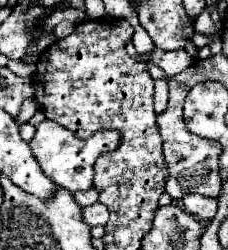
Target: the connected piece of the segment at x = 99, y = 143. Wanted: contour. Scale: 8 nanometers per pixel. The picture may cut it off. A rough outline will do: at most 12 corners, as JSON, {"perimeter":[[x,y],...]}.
{"perimeter":[[45,118],[29,148],[69,192],[93,188],[93,164],[121,140],[103,130],[79,140]]}

